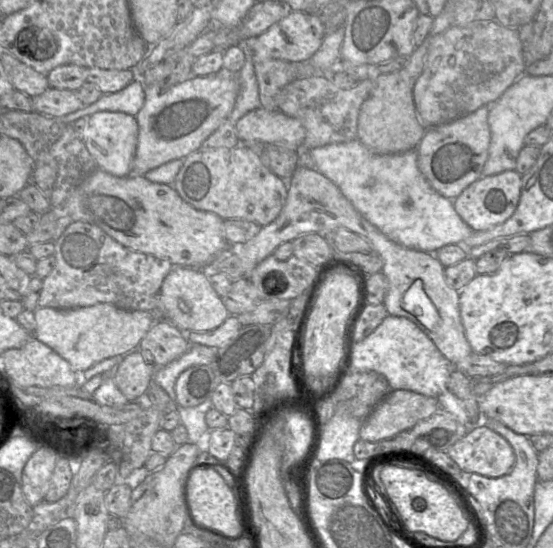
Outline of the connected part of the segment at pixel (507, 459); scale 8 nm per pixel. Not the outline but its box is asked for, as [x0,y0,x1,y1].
[446,422,516,478]

